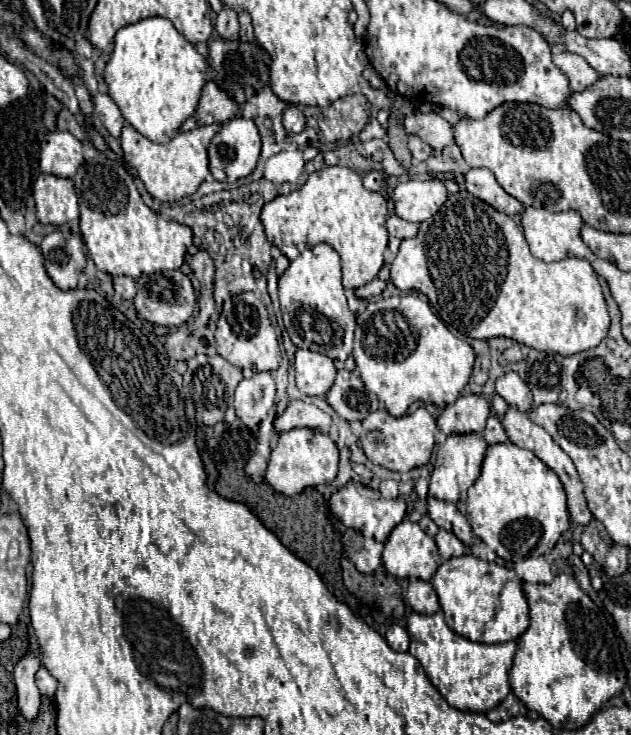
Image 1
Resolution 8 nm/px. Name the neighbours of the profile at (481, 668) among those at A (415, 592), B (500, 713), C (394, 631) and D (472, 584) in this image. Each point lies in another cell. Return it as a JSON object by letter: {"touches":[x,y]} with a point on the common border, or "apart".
{"A":{"touches":[424,613]},"B":{"touches":[495,707]},"C":{"touches":[409,637]},"D":{"touches":[467,637]}}

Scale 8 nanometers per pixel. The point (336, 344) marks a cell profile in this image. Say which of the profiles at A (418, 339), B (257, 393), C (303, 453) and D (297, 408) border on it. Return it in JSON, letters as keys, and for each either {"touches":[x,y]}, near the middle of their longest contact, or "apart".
{"A":{"touches":[354,334]},"B":"apart","C":"apart","D":"apart"}

